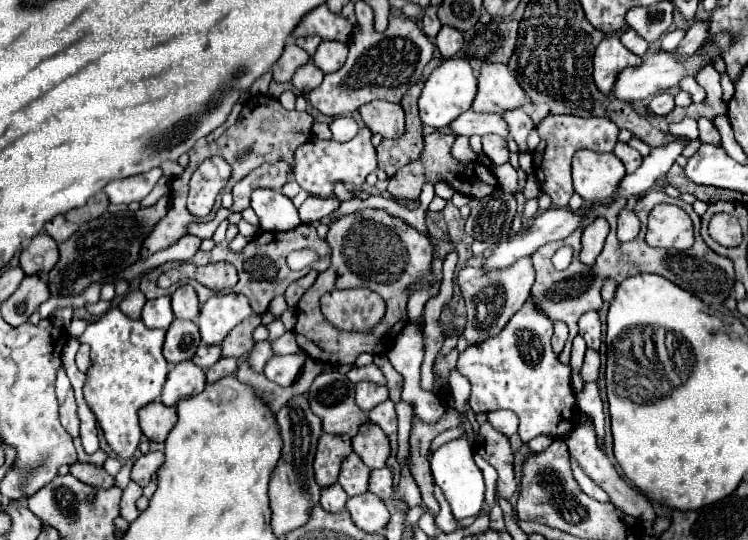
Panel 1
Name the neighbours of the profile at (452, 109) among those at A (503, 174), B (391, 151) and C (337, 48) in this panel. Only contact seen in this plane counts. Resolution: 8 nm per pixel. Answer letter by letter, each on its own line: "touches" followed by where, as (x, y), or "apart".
A: apart
B: touches (417, 103)
C: apart

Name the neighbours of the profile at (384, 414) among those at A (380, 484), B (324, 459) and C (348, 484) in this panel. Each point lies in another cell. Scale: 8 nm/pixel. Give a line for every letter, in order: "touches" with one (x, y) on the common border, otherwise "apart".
A: apart
B: apart
C: apart

